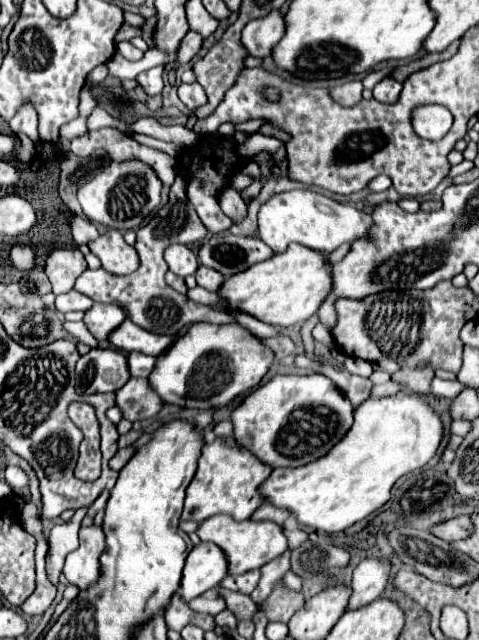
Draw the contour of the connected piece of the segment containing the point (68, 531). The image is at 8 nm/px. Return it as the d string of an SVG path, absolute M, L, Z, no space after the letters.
M88 507L78 509L70 521L58 523L48 535L50 549L48 549L48 557L46 557L46 571L54 585L58 585L58 577L62 573L66 555L78 547L78 529L80 529L80 521L84 519L86 513L88 513Z

